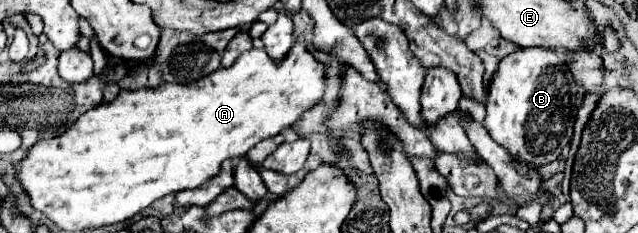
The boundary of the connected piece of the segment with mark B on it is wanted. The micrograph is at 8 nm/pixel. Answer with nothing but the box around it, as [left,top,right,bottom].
[485,47,577,167]

